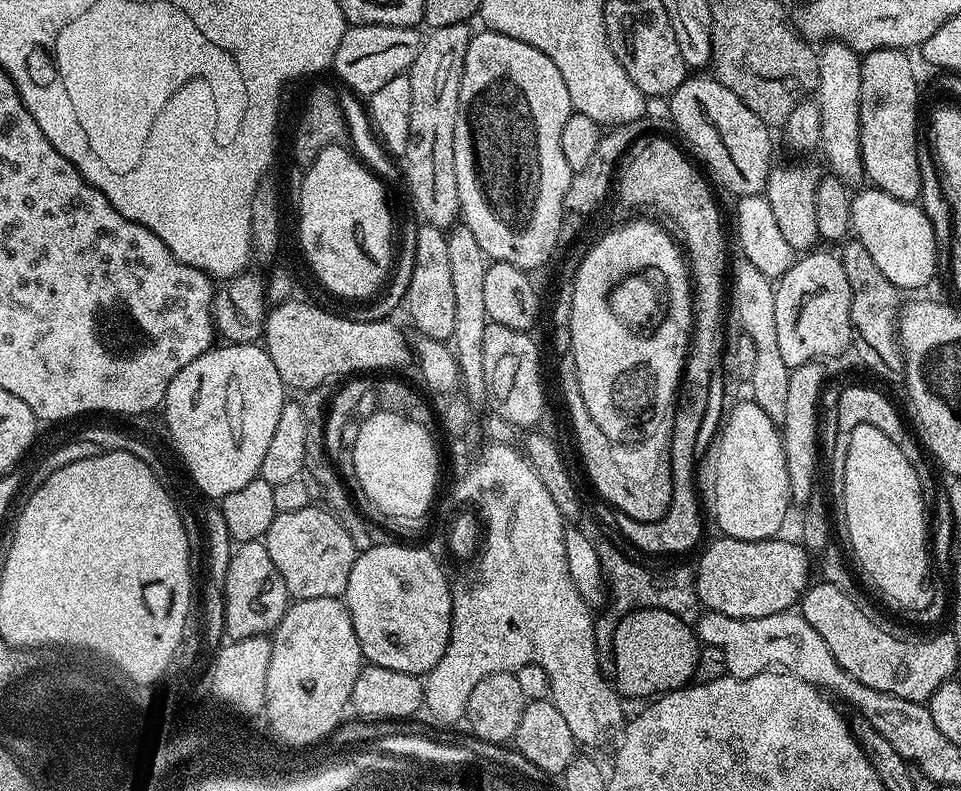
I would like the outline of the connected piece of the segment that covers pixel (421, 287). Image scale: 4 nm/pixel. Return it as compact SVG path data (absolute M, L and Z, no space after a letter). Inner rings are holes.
M421 223L415 229L414 274L410 278L410 290L404 304L408 316L416 323L420 336L435 340L451 341L454 334L455 303L454 285L450 274L450 246L445 229ZM420 227L420 228L419 228Z

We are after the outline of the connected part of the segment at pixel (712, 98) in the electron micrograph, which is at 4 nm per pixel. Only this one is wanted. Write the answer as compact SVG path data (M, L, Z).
M706 74L689 76L678 90L672 92L668 98L670 114L681 134L708 166L707 171L714 174L718 186L724 186L738 198L761 195L767 189L772 169L769 125L715 77L702 75Z

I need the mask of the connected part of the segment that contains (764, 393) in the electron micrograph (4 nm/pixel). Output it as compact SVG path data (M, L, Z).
M741 262L737 268L735 265L730 276L730 312L731 315L732 312L736 315L735 323L740 329L750 334L755 347L755 367L750 381L750 396L762 406L762 410L766 410L766 414L770 414L772 420L780 422L786 414L784 395L790 369L786 362L782 362L782 354L778 350L778 330L774 327L775 293L773 281L752 264Z

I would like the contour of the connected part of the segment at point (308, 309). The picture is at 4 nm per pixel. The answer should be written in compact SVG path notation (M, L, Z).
M297 298L277 303L272 309L264 317L262 346L270 354L274 370L278 370L282 382L289 389L309 390L328 381L335 381L338 376L348 378L353 374L372 374L368 372L374 371L375 368L400 368L410 360L410 344L404 341L403 334L392 325L391 319L354 322L347 315L335 316L316 304L303 304Z

